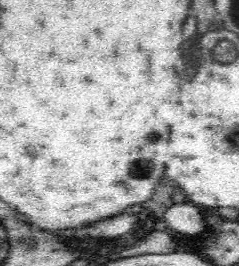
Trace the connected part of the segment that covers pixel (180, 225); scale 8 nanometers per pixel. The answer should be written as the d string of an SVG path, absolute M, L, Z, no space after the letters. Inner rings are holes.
M183 202L172 204L164 213L167 226L188 236L197 236L205 229L205 219L200 206L195 203Z

